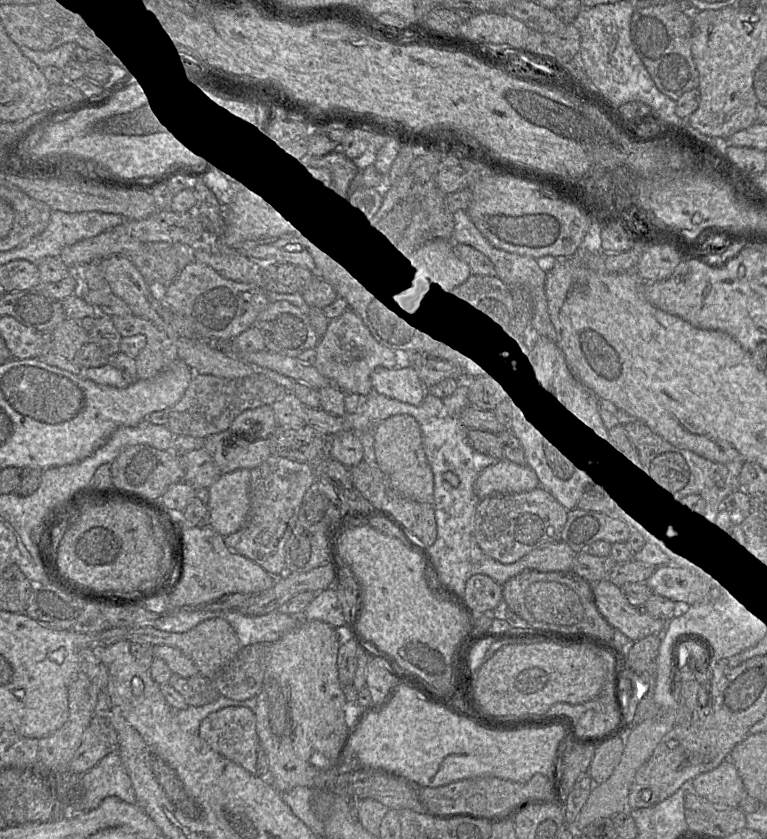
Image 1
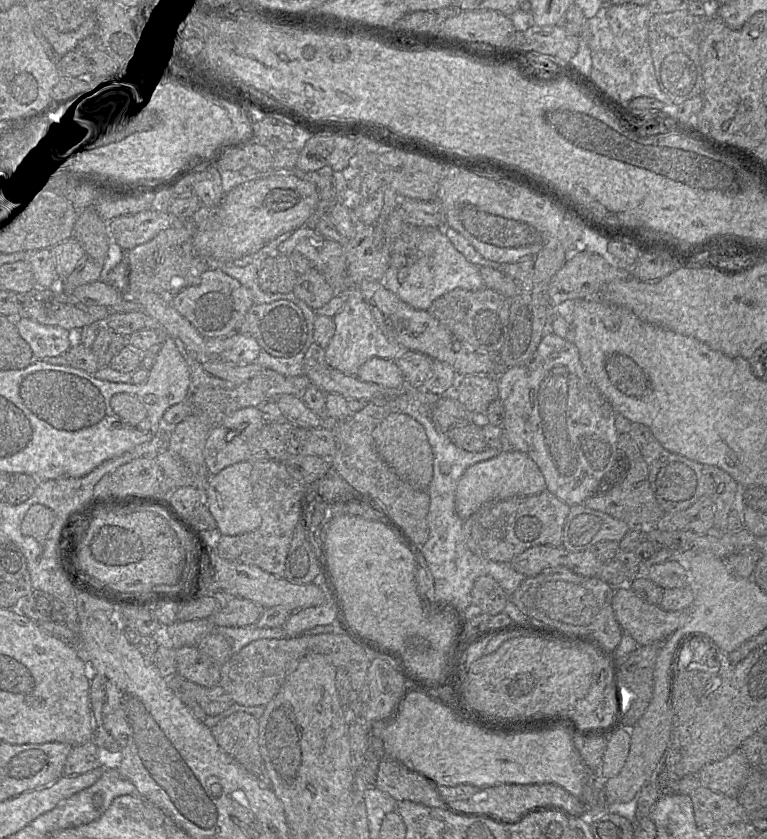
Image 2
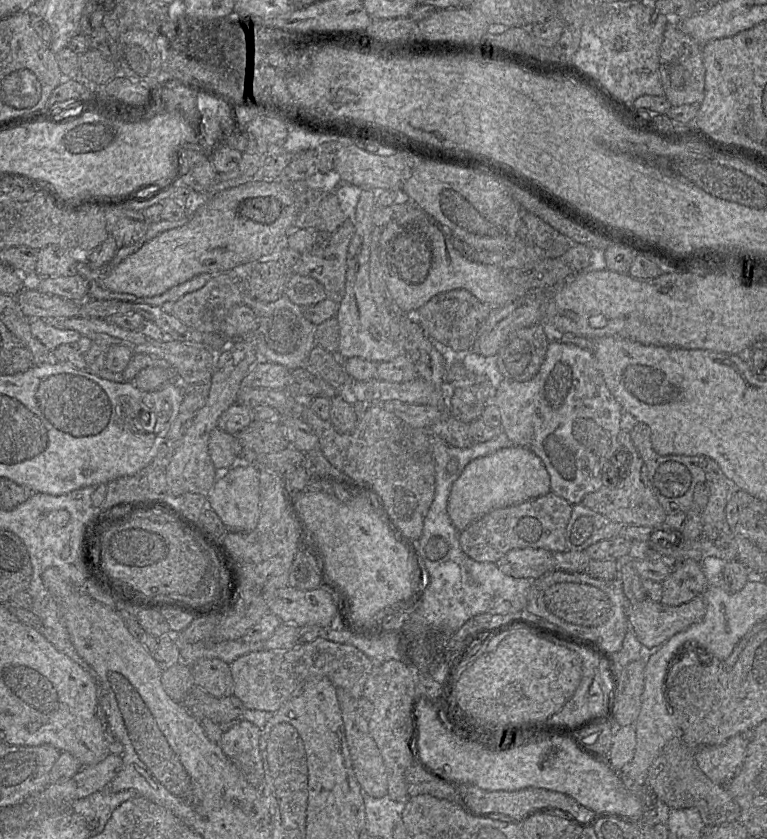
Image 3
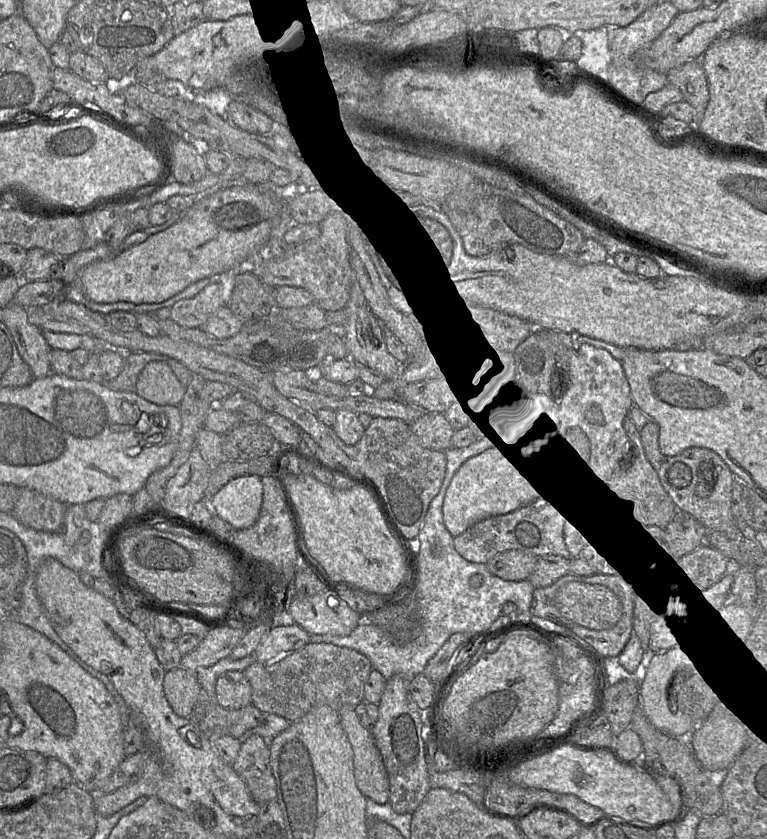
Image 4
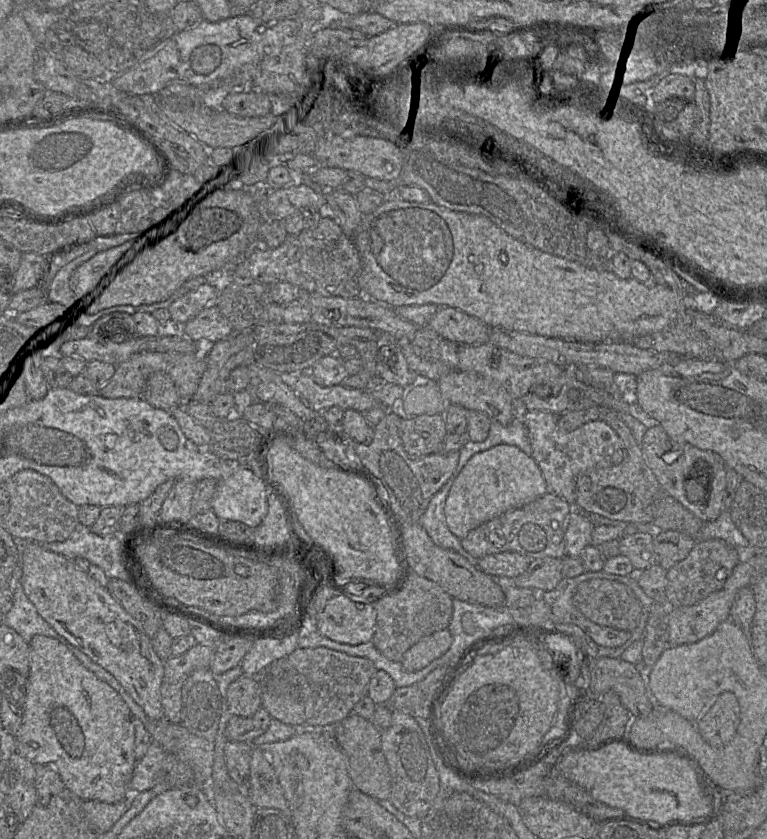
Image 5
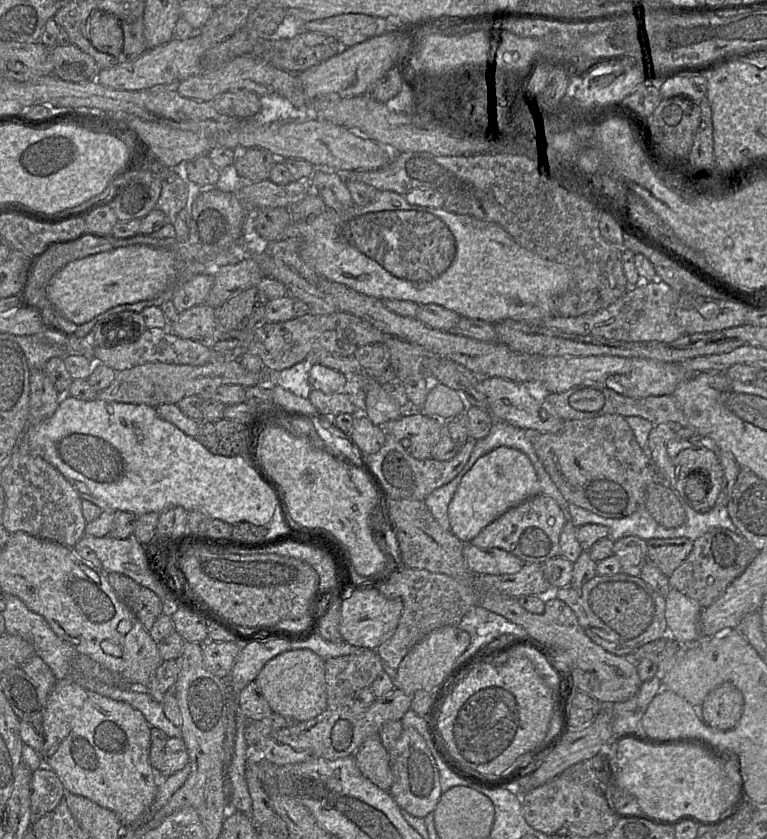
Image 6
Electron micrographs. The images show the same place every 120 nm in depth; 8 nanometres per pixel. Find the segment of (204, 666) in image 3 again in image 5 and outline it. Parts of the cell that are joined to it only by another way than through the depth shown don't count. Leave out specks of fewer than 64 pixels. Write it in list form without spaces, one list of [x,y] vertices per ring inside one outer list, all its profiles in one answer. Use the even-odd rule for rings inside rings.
[[[243,674],[229,685],[226,699],[231,715],[254,715],[261,707],[261,686],[258,677]]]

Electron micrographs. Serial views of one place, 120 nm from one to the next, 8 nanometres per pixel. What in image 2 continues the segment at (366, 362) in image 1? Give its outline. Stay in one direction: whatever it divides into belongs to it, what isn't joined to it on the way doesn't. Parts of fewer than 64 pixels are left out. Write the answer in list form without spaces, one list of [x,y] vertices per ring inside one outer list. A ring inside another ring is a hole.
[[[358,288],[348,290],[343,307],[332,317],[335,332],[325,348],[327,364],[341,373],[356,376],[359,368],[373,357],[395,361],[400,357],[402,348],[398,343],[389,340],[376,324],[368,304]]]

